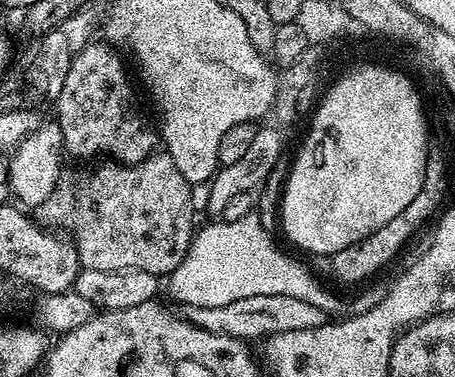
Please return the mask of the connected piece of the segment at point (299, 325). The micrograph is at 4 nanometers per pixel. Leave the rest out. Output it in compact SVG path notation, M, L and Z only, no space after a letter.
M264 294L263 296L244 297L243 300L232 301L231 304L222 306L188 306L183 304L180 314L183 319L188 320L198 328L243 341L255 341L254 339L258 337L266 339L276 333L295 332L298 329L319 328L320 325L328 321L327 312L318 306L312 305L308 301L297 300L296 297L285 296L284 294Z

